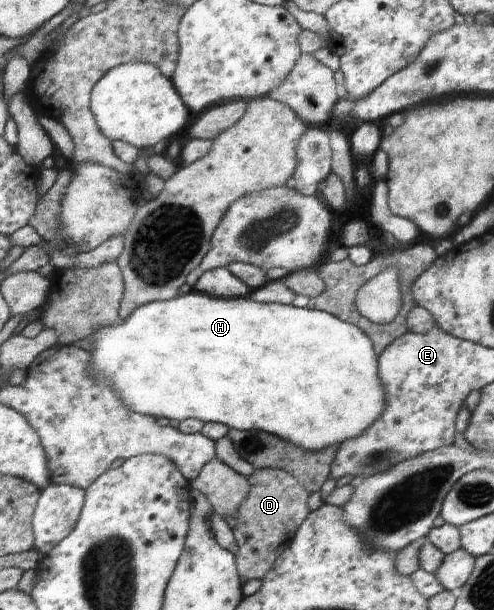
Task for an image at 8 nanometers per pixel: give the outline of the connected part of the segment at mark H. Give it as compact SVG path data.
M191 289L187 294L175 296L172 300L157 300L142 305L124 322L119 319L112 326L102 328L97 334L91 335L91 338L94 339L96 349L91 353L91 370L99 372L132 410L154 418L167 417L175 421L195 418L203 423L217 422L236 430L269 432L294 446L319 452L332 445L340 446L349 440L355 440L371 428L386 409L386 389L379 374L379 357L373 341L359 326L321 310L298 308L277 302L261 303L250 297L239 299L215 297Z

